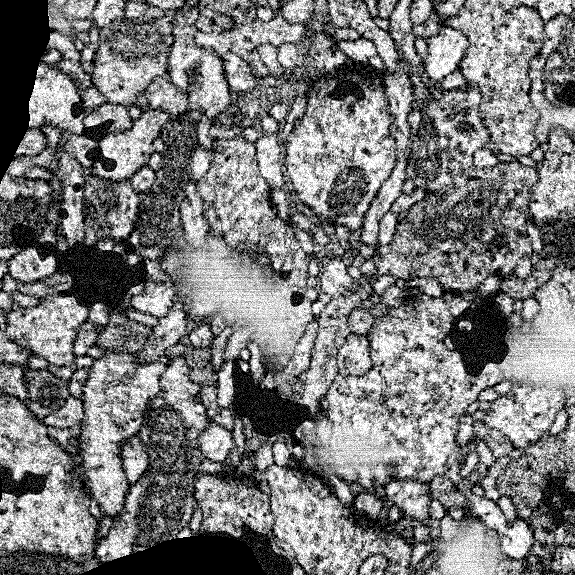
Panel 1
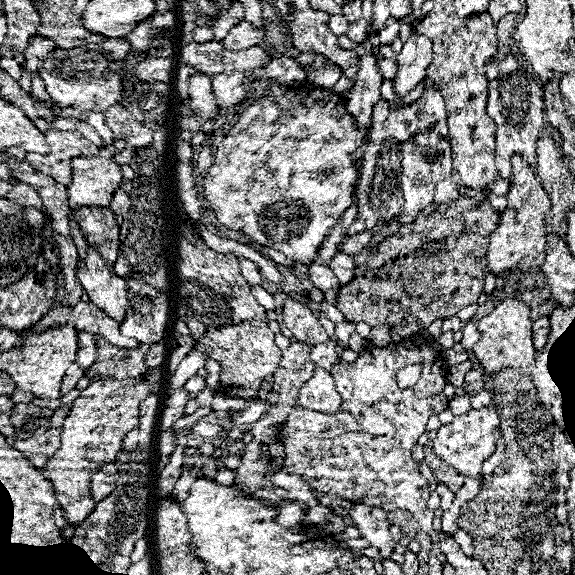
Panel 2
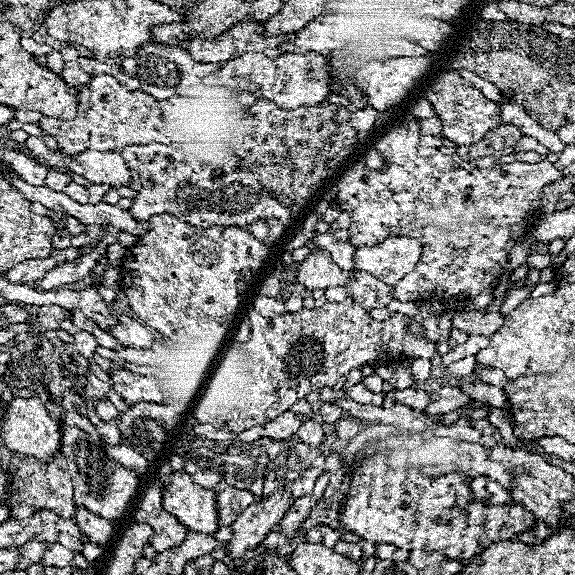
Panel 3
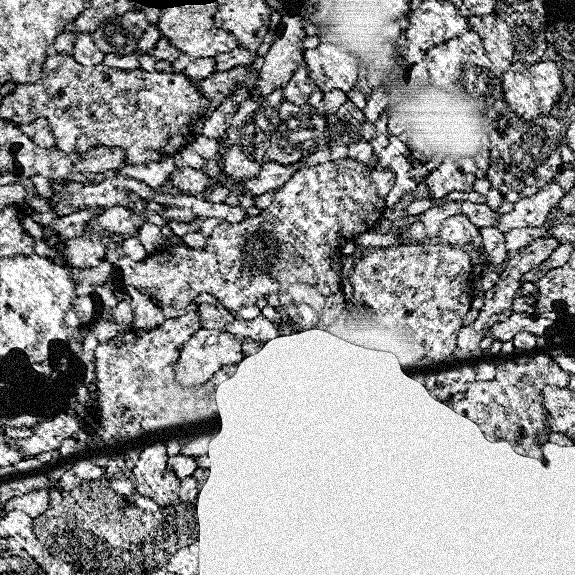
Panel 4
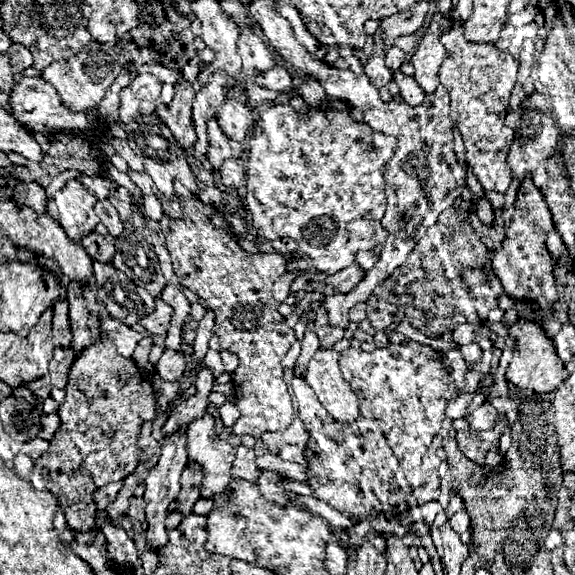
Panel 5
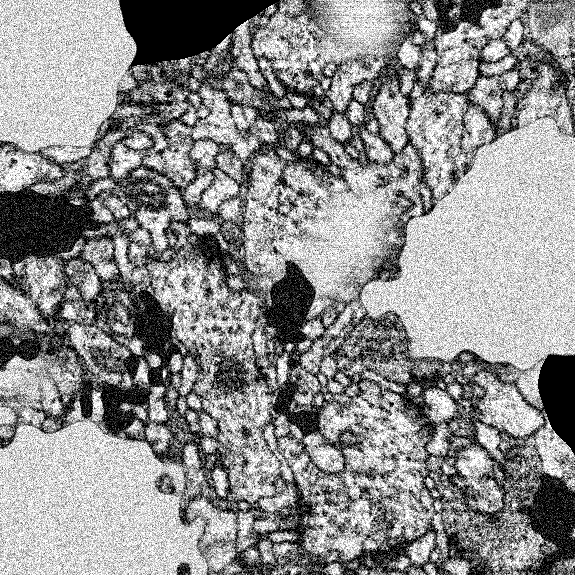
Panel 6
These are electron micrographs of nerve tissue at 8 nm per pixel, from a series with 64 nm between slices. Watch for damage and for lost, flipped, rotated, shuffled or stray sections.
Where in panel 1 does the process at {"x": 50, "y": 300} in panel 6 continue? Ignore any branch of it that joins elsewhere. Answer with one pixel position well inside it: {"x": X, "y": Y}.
{"x": 121, "y": 154}

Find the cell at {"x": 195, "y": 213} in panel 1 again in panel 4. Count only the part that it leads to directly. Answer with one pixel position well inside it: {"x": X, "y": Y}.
{"x": 272, "y": 176}

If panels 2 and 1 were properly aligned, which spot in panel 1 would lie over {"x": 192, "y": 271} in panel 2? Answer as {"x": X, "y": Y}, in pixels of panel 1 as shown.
{"x": 261, "y": 246}

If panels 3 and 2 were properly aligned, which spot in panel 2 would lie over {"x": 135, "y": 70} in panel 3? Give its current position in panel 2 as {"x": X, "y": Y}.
{"x": 511, "y": 73}

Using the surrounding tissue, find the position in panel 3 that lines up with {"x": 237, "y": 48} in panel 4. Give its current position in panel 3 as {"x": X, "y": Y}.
{"x": 287, "y": 548}

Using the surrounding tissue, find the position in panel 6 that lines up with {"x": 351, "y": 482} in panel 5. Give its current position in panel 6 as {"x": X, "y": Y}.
{"x": 338, "y": 524}

